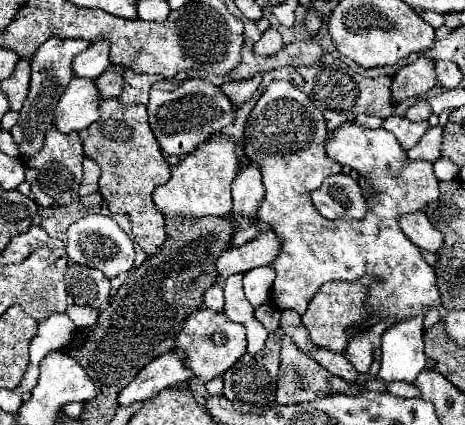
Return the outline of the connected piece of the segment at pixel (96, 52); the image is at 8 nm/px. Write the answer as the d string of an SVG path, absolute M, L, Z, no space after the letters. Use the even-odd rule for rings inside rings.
M100 40L88 46L88 50L80 52L72 62L72 72L76 78L96 80L108 68L108 42Z

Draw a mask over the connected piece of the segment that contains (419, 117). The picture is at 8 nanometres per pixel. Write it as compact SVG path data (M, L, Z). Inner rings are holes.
M420 100L420 102L416 102L414 106L410 106L410 108L408 108L406 118L408 118L410 122L422 122L422 120L428 120L428 116L430 116L430 114L432 114L430 104L428 104L426 100Z

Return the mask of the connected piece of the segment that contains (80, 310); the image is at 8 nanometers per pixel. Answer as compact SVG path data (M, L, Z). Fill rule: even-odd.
M76 304L68 306L66 314L68 314L68 316L74 320L74 324L76 324L78 328L88 328L88 326L96 324L96 320L98 320L98 312L96 312L94 308L76 306Z

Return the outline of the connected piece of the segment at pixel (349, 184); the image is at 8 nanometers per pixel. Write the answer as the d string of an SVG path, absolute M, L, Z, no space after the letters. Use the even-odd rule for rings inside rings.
M332 174L324 184L310 194L314 208L324 218L354 218L362 220L366 214L366 202L362 188L350 174Z

